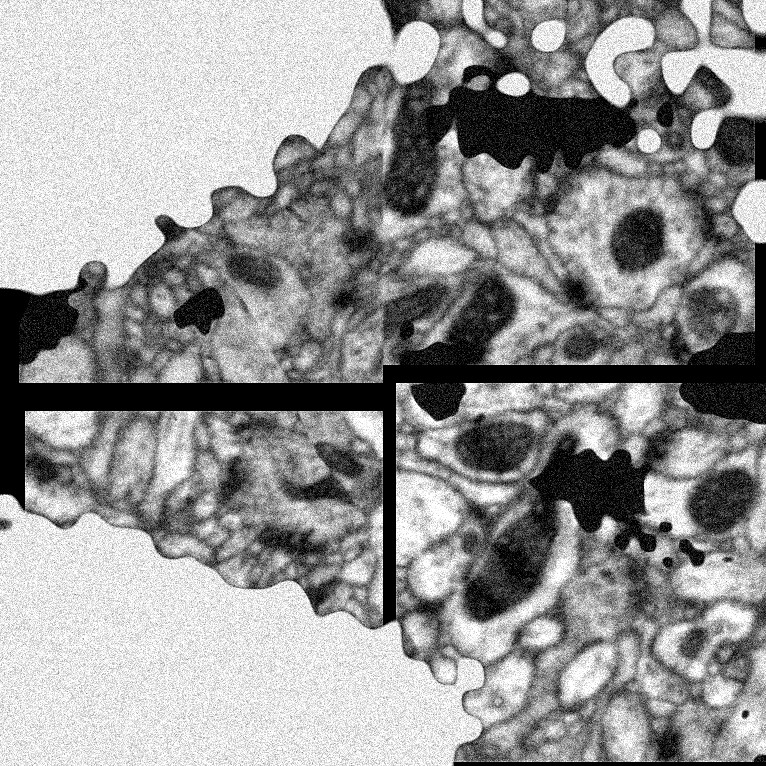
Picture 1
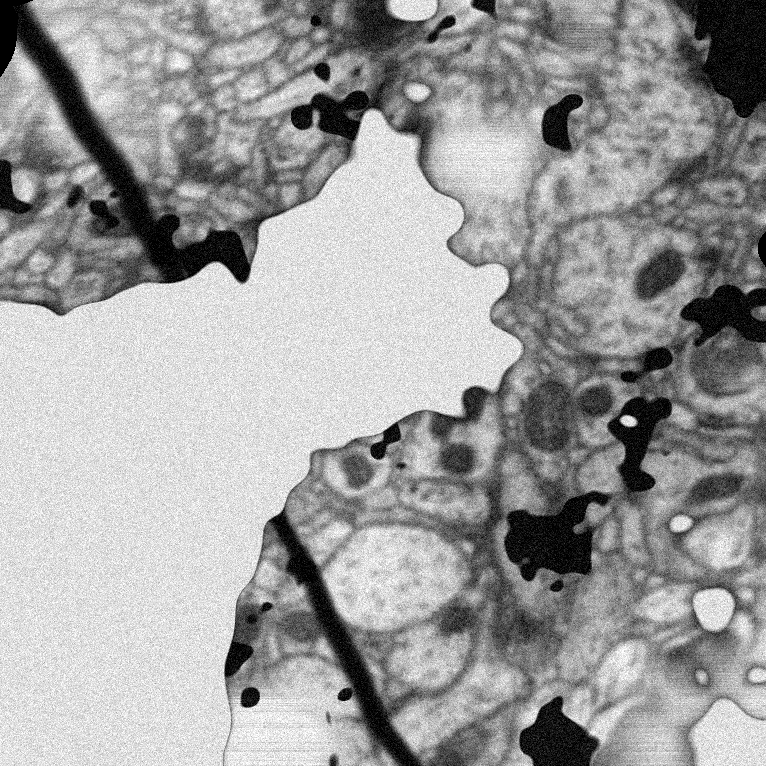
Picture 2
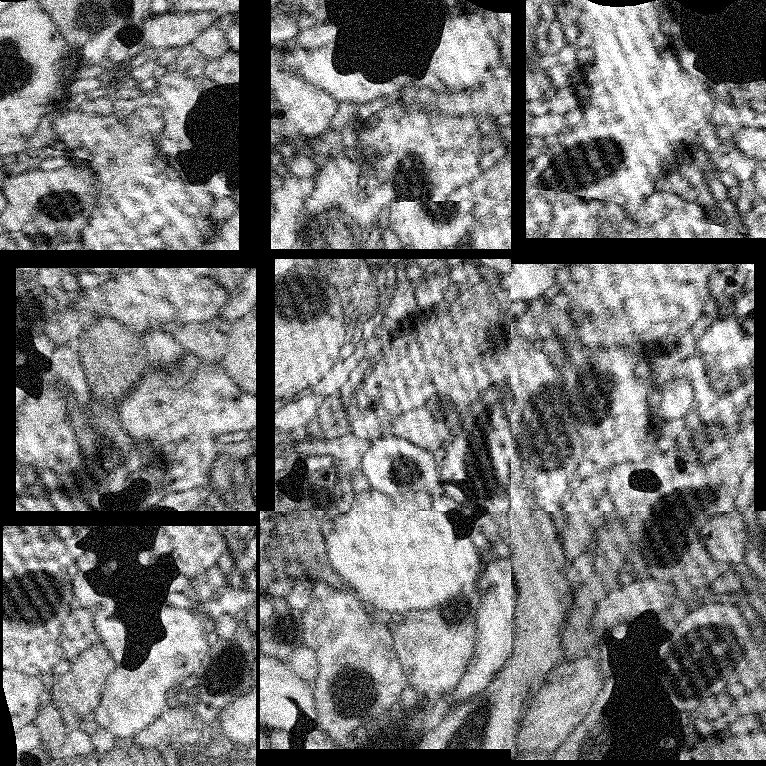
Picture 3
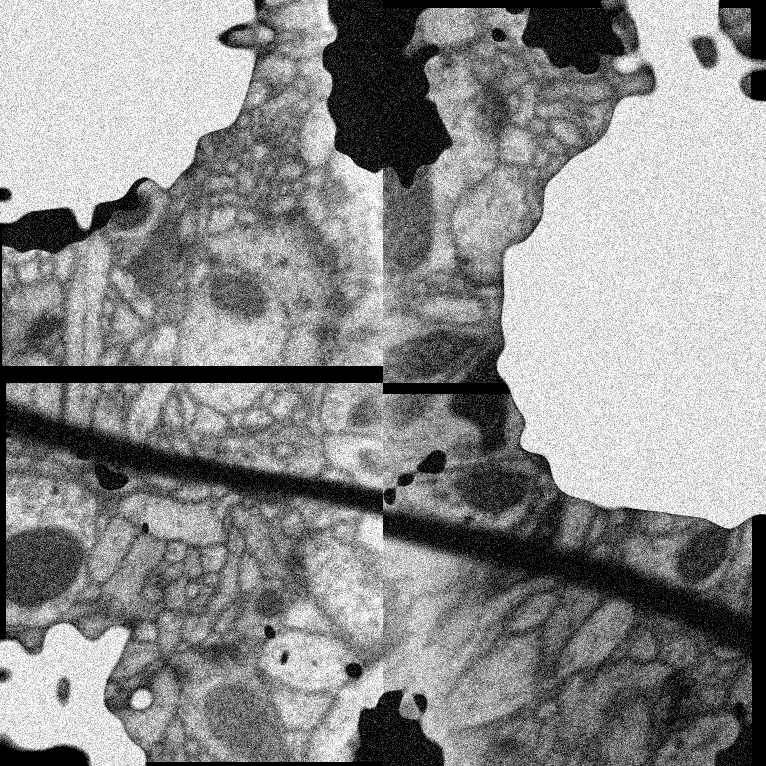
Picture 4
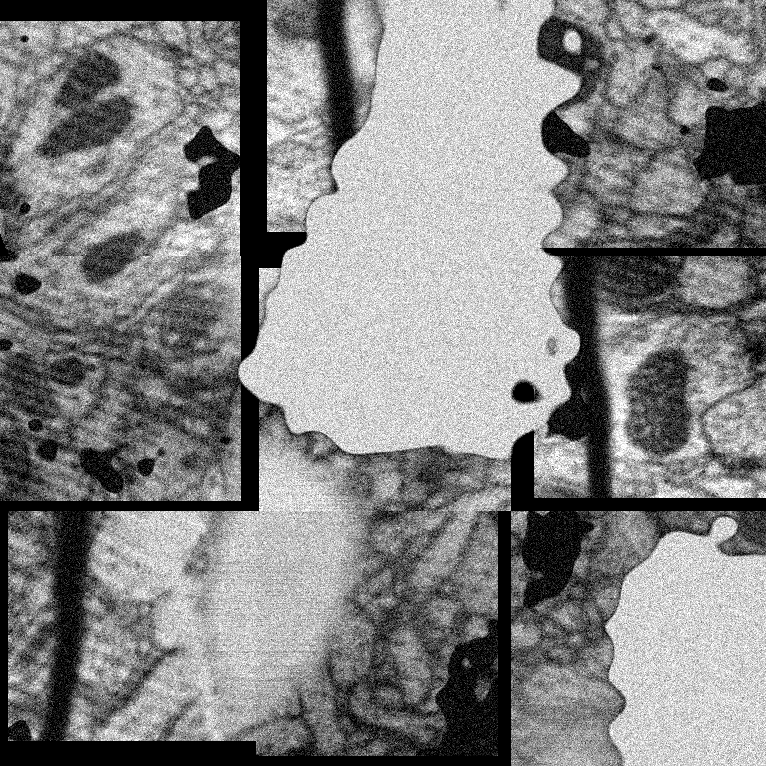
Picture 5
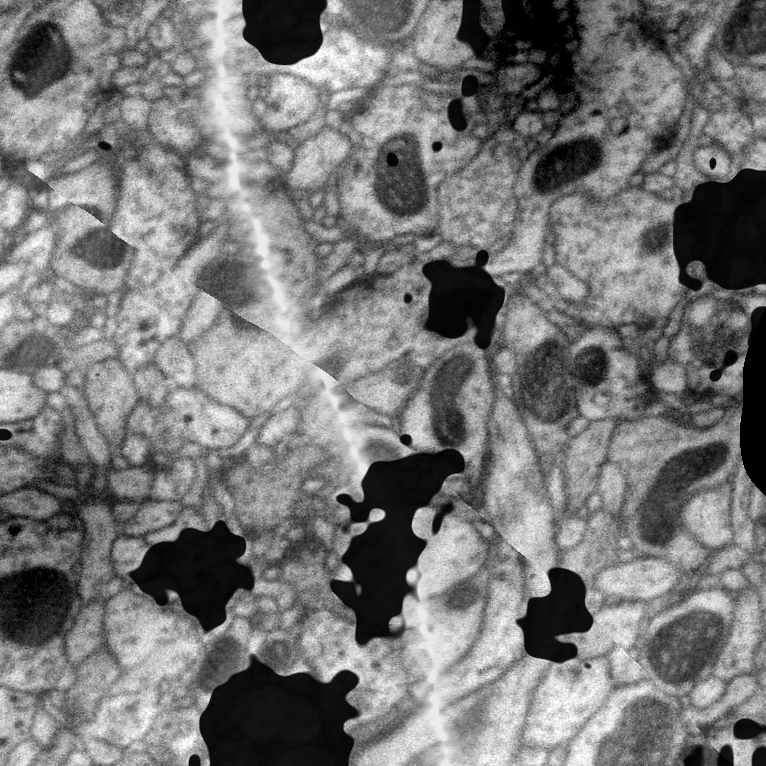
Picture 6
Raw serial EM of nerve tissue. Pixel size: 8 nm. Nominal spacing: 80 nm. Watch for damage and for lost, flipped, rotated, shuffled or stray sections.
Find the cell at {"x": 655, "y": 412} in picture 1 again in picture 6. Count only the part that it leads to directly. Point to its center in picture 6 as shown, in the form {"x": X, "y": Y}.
{"x": 586, "y": 453}

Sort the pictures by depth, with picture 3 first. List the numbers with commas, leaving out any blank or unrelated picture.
3, 6, 2, 5, 4, 1

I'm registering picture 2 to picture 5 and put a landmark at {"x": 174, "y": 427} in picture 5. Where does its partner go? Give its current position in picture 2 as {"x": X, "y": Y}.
{"x": 697, "y": 456}

